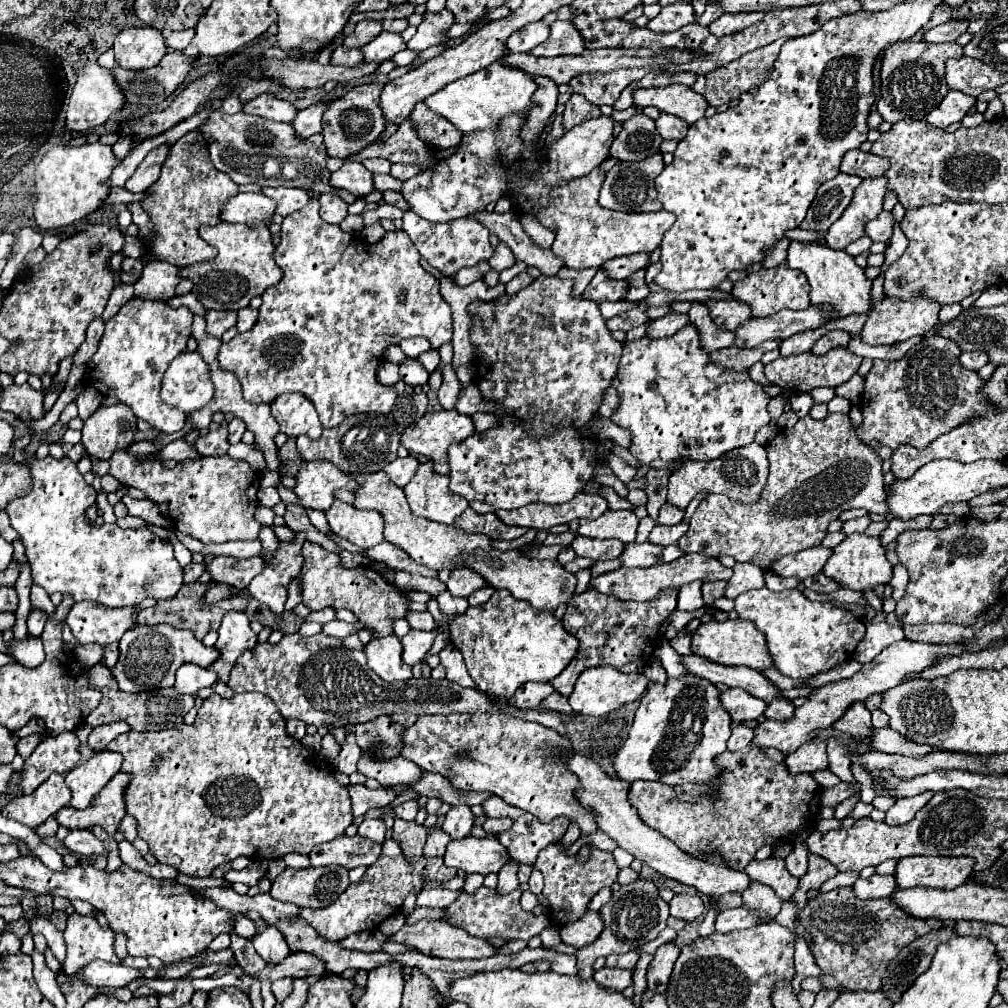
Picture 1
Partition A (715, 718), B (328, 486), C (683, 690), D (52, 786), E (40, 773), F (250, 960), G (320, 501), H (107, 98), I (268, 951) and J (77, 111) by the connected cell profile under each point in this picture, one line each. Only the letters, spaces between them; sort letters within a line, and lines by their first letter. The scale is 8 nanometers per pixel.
A C
B G
D
E
F
H J
I

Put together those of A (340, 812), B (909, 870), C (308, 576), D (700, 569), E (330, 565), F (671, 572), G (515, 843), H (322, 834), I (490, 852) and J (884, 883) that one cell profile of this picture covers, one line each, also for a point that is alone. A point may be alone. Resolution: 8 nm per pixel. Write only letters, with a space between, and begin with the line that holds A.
A H
B
C E
D F
G
I
J

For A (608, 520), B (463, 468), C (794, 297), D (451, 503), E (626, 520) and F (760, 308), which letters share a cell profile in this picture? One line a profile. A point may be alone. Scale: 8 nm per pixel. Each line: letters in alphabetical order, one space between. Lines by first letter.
A E
B
C F
D

